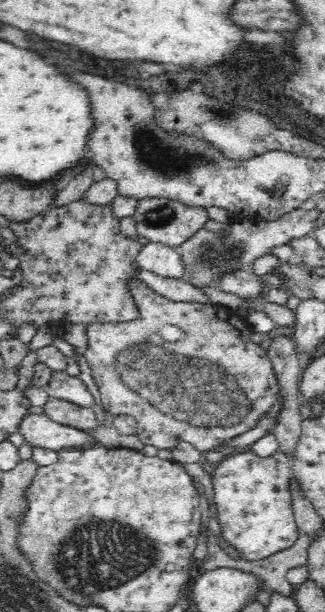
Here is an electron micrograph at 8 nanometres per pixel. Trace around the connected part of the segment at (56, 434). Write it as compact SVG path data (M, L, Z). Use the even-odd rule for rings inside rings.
M27 412L18 420L16 432L22 434L24 441L32 447L53 448L56 451L86 448L96 443L93 431L54 422L44 414Z

